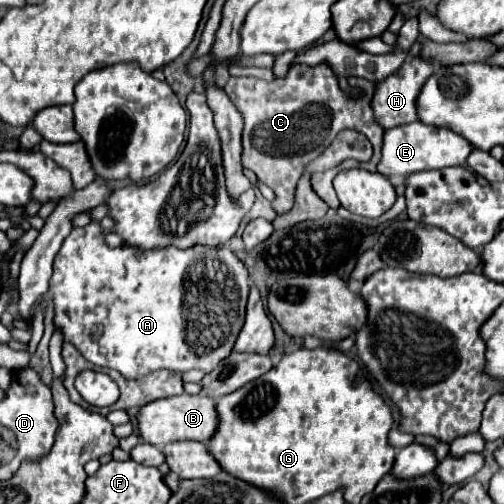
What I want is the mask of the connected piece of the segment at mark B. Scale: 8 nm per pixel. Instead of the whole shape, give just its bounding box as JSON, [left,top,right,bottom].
[137,393,217,447]

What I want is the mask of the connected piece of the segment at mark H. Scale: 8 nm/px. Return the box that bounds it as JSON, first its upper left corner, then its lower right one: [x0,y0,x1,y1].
[373,57,433,129]

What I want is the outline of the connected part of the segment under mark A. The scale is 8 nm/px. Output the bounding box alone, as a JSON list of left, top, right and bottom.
[49,221,251,379]

